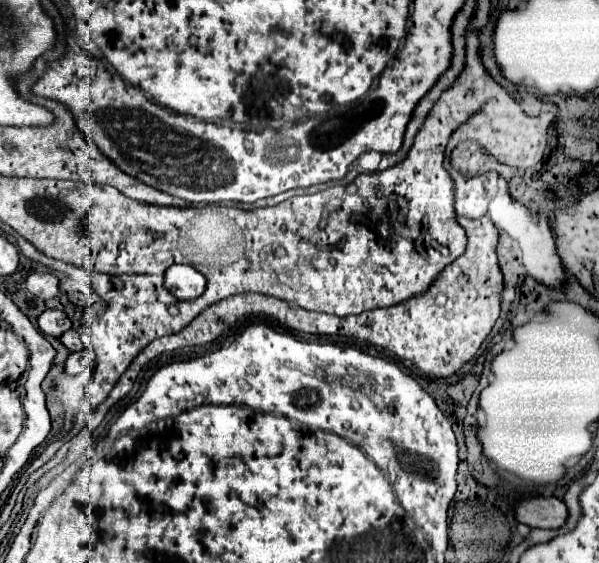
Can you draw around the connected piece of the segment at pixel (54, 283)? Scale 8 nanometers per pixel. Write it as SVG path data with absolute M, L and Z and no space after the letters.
M34 272L26 278L24 284L34 296L42 300L58 296L58 278L52 272Z

